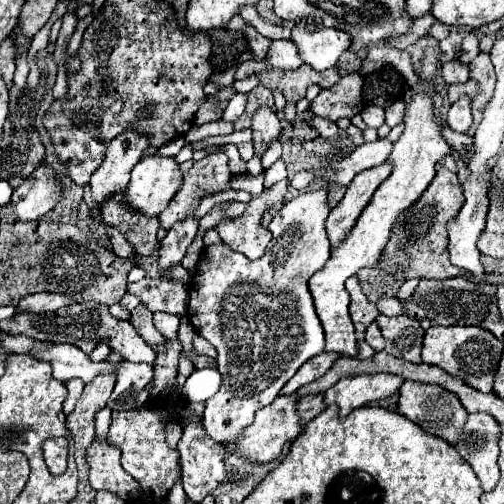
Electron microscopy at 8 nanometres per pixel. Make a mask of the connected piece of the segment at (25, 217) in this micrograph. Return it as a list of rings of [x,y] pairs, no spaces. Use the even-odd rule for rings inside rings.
[[[38,167],[22,185],[12,193],[10,207],[18,221],[32,221],[56,207],[62,185],[54,179],[50,167]]]

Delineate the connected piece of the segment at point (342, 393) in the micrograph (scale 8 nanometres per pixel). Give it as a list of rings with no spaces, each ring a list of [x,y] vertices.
[[[390,373],[346,377],[324,393],[324,403],[338,405],[340,419],[346,419],[354,409],[364,407],[370,401],[394,395],[400,389],[402,381],[404,381],[402,377]]]

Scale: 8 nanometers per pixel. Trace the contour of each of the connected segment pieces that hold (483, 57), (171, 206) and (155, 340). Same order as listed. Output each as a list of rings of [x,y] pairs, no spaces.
[[[478,53],[478,57],[470,63],[470,77],[480,83],[480,91],[478,91],[474,103],[472,103],[474,123],[472,123],[470,131],[466,131],[468,137],[474,137],[476,125],[482,121],[482,111],[484,111],[486,103],[490,101],[490,95],[494,95],[494,85],[496,85],[494,67],[492,67],[492,63],[488,59],[488,53]]]
[[[222,151],[210,153],[202,161],[196,161],[188,173],[184,173],[184,183],[174,195],[174,199],[168,203],[166,211],[162,211],[160,225],[164,229],[174,227],[174,223],[180,223],[190,215],[202,199],[212,197],[216,193],[228,191],[232,181],[232,171],[228,167],[228,157]]]
[[[138,305],[132,315],[130,315],[130,323],[134,323],[138,335],[142,335],[142,339],[146,341],[146,345],[150,347],[160,347],[164,343],[164,337],[156,331],[156,327],[152,325],[152,313],[146,313],[146,307]]]

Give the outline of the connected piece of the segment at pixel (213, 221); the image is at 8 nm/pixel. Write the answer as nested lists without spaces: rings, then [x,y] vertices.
[[[214,206],[200,221],[197,234],[202,237],[205,235],[206,231],[210,228],[216,226],[220,221],[226,219],[225,214],[220,208]]]

